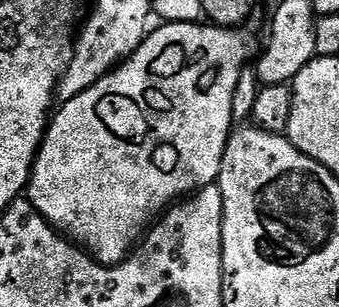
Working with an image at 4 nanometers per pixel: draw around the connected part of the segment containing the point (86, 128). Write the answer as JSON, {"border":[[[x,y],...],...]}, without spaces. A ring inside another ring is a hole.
{"border":[[[201,21],[167,22],[159,25],[159,30],[158,27],[151,29],[146,35],[144,44],[140,44],[140,48],[132,57],[105,74],[95,86],[80,92],[80,96],[76,96],[71,102],[61,103],[48,128],[42,148],[38,152],[38,159],[34,162],[34,172],[28,187],[30,205],[35,210],[39,210],[55,230],[75,243],[81,244],[90,257],[101,262],[103,266],[121,264],[125,258],[130,257],[132,251],[139,245],[140,239],[147,233],[148,227],[163,211],[179,200],[193,195],[195,191],[215,185],[218,181],[218,174],[222,171],[222,161],[226,155],[226,146],[230,142],[232,127],[236,122],[233,116],[233,96],[244,77],[242,69],[250,58],[250,46],[246,43],[245,36],[238,34],[242,32],[237,29],[223,29],[213,24],[202,25]]]}

